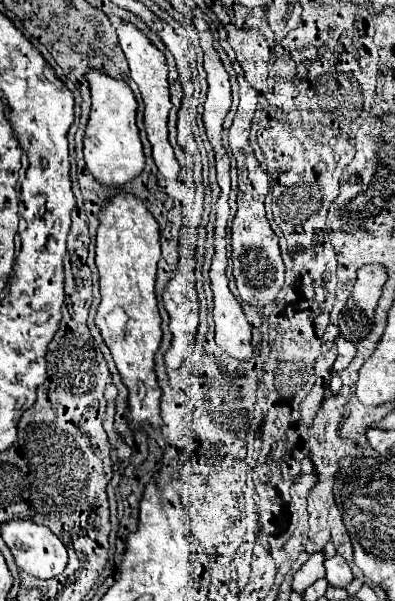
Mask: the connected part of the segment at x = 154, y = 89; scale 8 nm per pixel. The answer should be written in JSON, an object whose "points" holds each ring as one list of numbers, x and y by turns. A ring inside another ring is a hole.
{"points":[[119,20,117,24,117,36,119,44,127,56,129,68,131,68,131,78,137,82,143,104,145,104,145,130,149,136,149,142,153,146,153,160,159,168,159,172,169,178,169,180,179,180,181,176,181,166,173,154,173,148,167,140,167,114,171,110,171,100,169,100,169,82,167,82,167,62,165,56,149,42,149,38,131,22]]}

